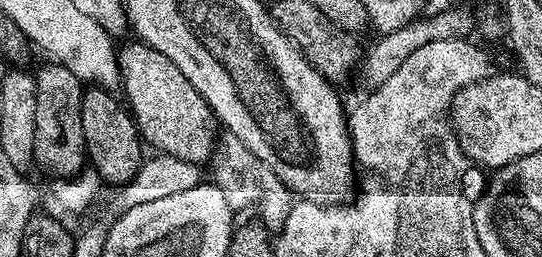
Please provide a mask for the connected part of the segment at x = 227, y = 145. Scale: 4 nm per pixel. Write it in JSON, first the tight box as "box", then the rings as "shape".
{"box":[212,132,295,232],"shape":[[[228,132],[222,133],[212,166],[212,185],[221,189],[233,211],[257,210],[256,217],[270,232],[282,230],[291,216],[295,195],[285,187],[283,180],[279,180],[279,176],[275,176],[275,172],[271,172],[271,168],[267,168],[267,164],[263,164],[263,160],[259,160],[259,156],[255,156],[255,152],[251,152],[251,148],[247,148],[247,144],[243,144],[243,140]]]}

